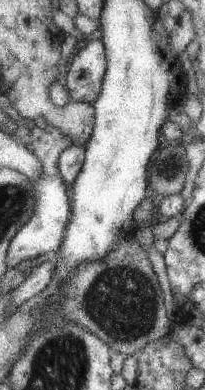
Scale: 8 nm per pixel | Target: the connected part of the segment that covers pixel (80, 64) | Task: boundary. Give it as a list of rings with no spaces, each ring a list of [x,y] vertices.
[[[102,39],[90,40],[82,50],[77,51],[67,66],[65,76],[65,86],[69,89],[69,99],[73,105],[93,104],[97,100],[106,66],[106,50]]]

